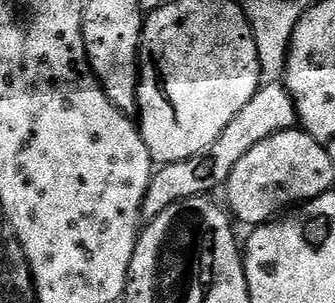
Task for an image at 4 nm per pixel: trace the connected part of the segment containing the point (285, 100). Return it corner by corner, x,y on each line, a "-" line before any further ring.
262,83
255,98
251,98
251,102
247,102
247,106
243,106
243,110
239,110
239,114
235,114
231,126
227,126
227,130
223,130
223,134
219,134
217,141
211,146
207,146
207,150
174,164
160,165
154,171
151,182
147,186
147,194
143,198
142,221
153,220
159,214
163,214
163,210
167,210
167,206
184,200
186,196
208,197
213,194
209,192
215,191
216,188
217,191
224,189
225,183
231,178
231,170
235,170
239,158
243,158
243,154
247,154
247,150
255,150
255,146
259,146
259,142
280,132
296,129
298,124
295,102
284,83

